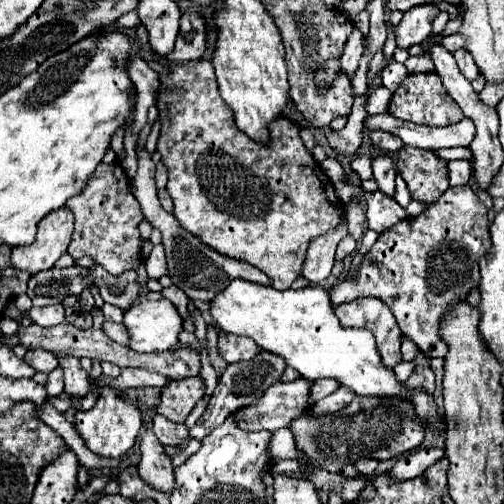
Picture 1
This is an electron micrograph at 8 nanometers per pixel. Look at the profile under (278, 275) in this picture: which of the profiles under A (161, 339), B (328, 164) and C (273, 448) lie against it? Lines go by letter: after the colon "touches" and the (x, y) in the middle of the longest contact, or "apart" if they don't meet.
A: apart
B: touches (325, 173)
C: apart

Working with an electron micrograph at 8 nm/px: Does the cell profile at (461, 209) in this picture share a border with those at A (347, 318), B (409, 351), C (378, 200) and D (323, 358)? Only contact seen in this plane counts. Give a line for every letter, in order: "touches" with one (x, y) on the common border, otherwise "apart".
A: touches (379, 300)
B: touches (412, 341)
C: touches (393, 225)
D: touches (330, 297)

